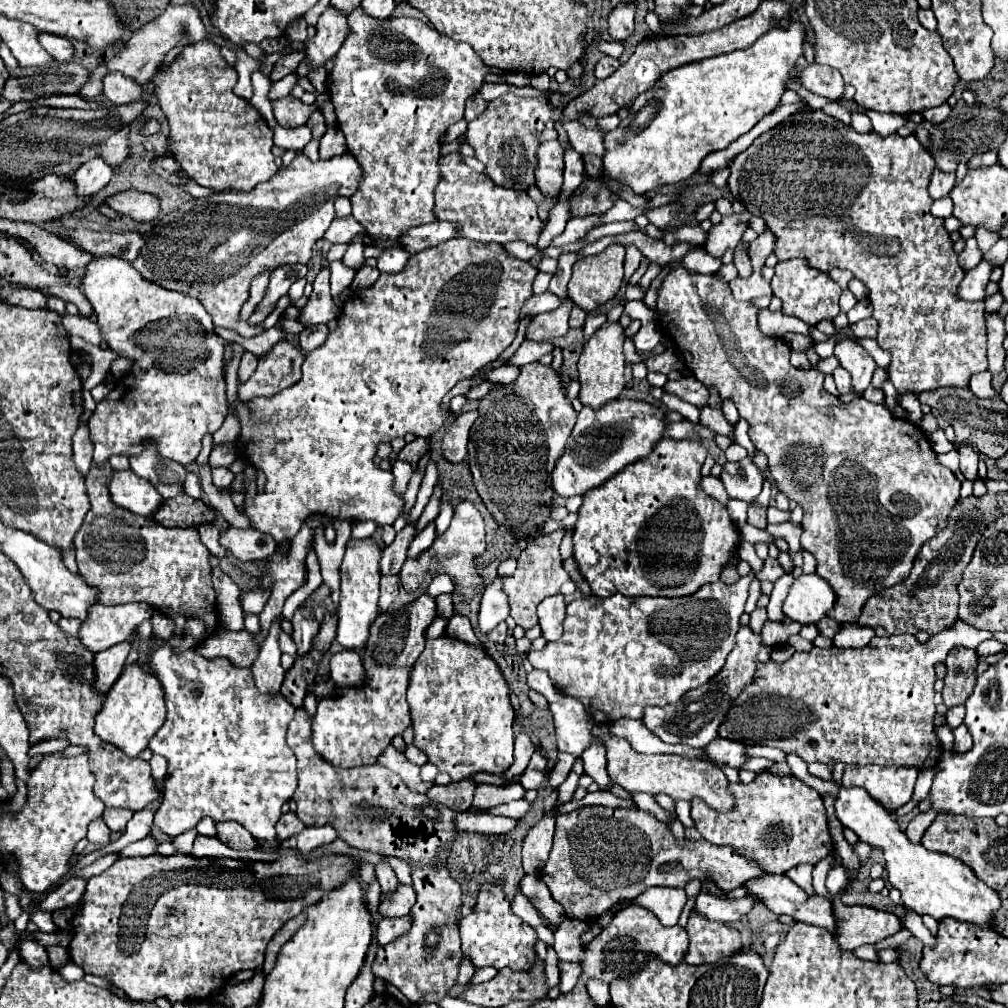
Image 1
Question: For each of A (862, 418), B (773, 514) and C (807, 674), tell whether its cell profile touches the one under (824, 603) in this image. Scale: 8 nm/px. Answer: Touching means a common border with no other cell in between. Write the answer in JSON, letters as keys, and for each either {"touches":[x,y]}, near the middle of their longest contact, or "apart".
{"A":{"touches":[832,589]},"B":"apart","C":"apart"}

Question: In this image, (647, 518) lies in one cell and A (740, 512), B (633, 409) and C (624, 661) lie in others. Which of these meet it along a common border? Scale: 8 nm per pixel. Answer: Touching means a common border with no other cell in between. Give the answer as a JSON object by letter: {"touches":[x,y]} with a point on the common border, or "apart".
{"A":{"touches":[731,518]},"B":{"touches":[622,468]},"C":{"touches":[654,596]}}

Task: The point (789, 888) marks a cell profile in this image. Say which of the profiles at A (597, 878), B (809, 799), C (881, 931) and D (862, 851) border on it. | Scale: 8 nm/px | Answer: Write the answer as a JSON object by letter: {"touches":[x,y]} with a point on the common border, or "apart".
{"A":{"touches":[756,878]},"B":{"touches":[775,873]},"C":{"touches":[836,916]},"D":"apart"}

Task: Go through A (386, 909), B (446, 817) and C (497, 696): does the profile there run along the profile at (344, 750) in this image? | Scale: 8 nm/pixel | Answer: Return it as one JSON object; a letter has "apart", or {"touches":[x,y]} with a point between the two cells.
{"A":"apart","B":{"touches":[328,759]},"C":{"touches":[409,681]}}

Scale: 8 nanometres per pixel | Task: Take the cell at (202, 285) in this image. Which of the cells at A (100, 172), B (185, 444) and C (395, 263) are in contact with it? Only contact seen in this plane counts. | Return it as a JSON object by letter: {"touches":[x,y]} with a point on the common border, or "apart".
{"A":"apart","B":{"touches":[176,291]},"C":"apart"}

